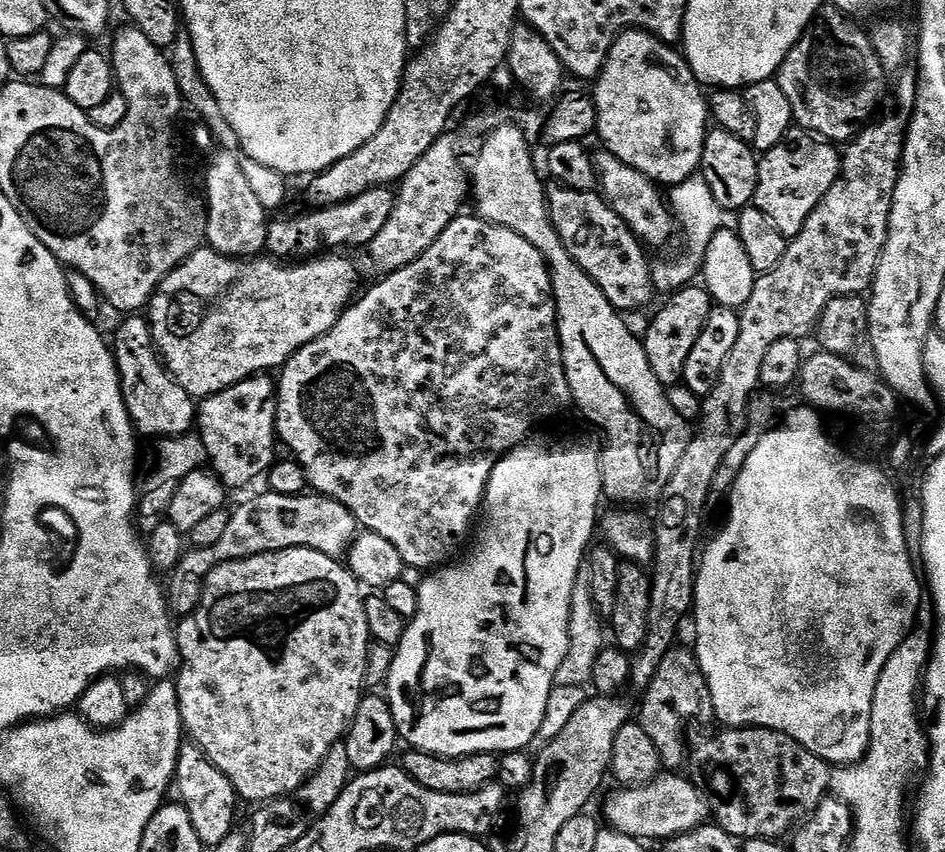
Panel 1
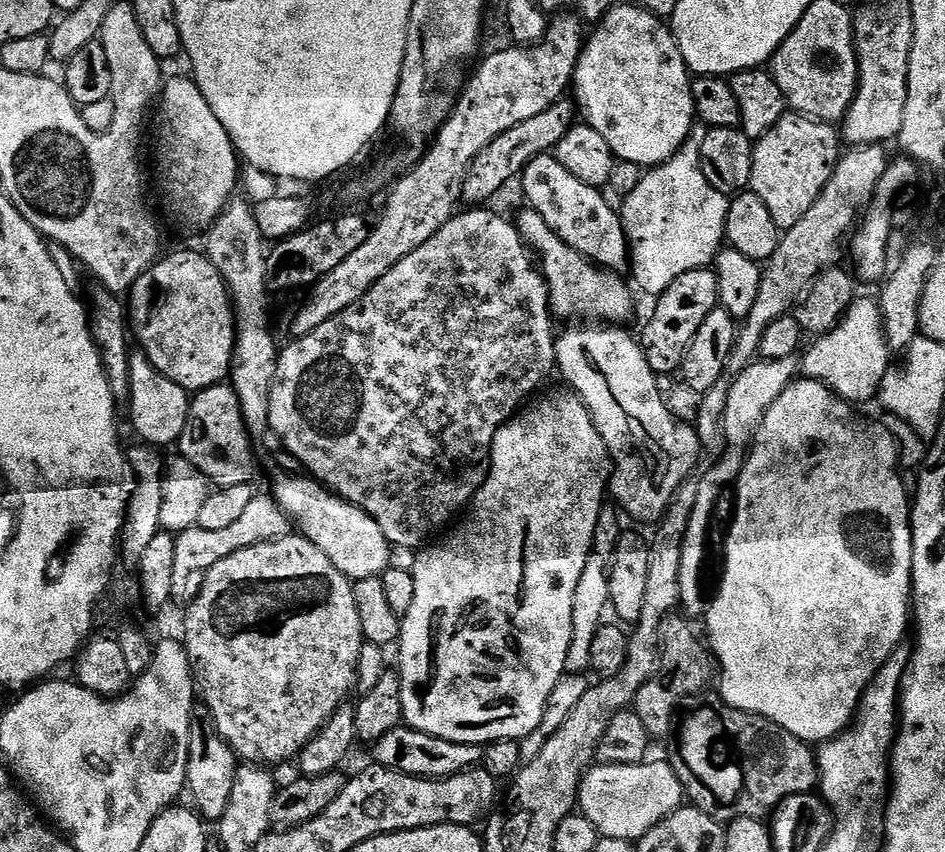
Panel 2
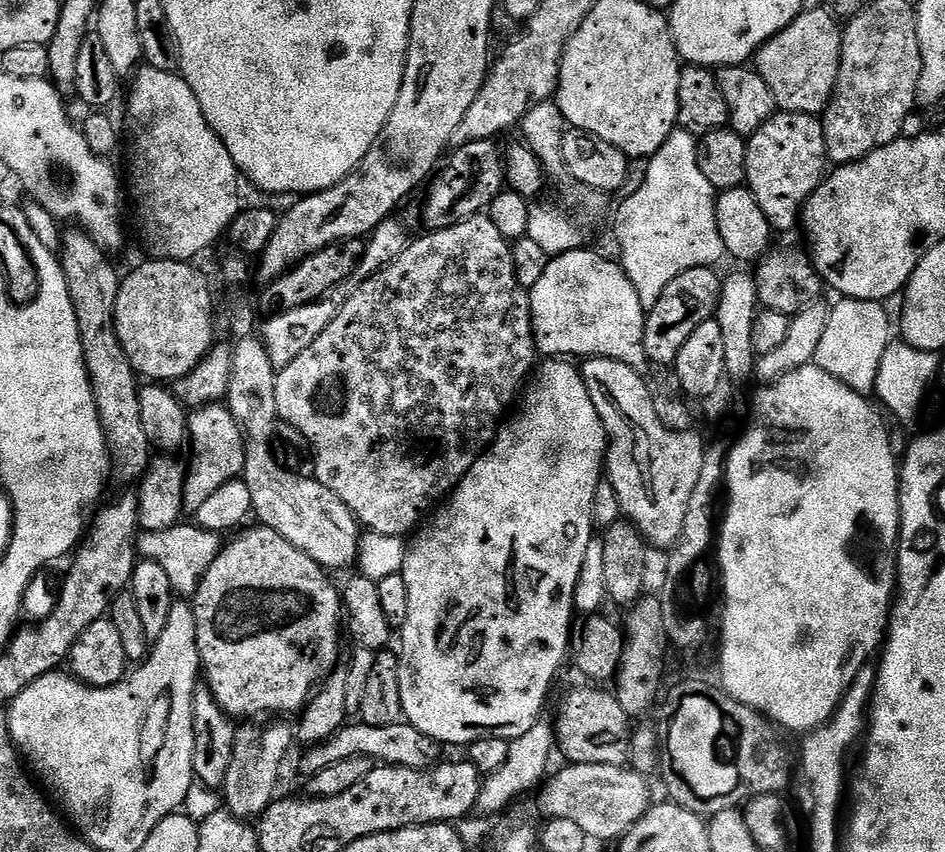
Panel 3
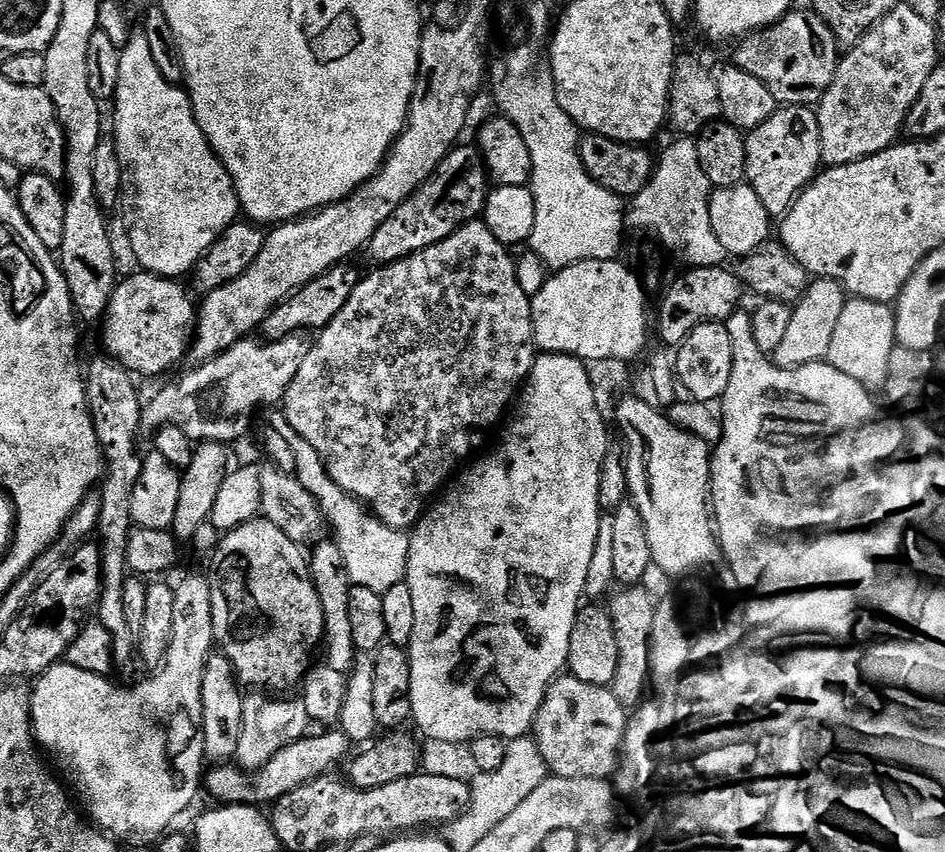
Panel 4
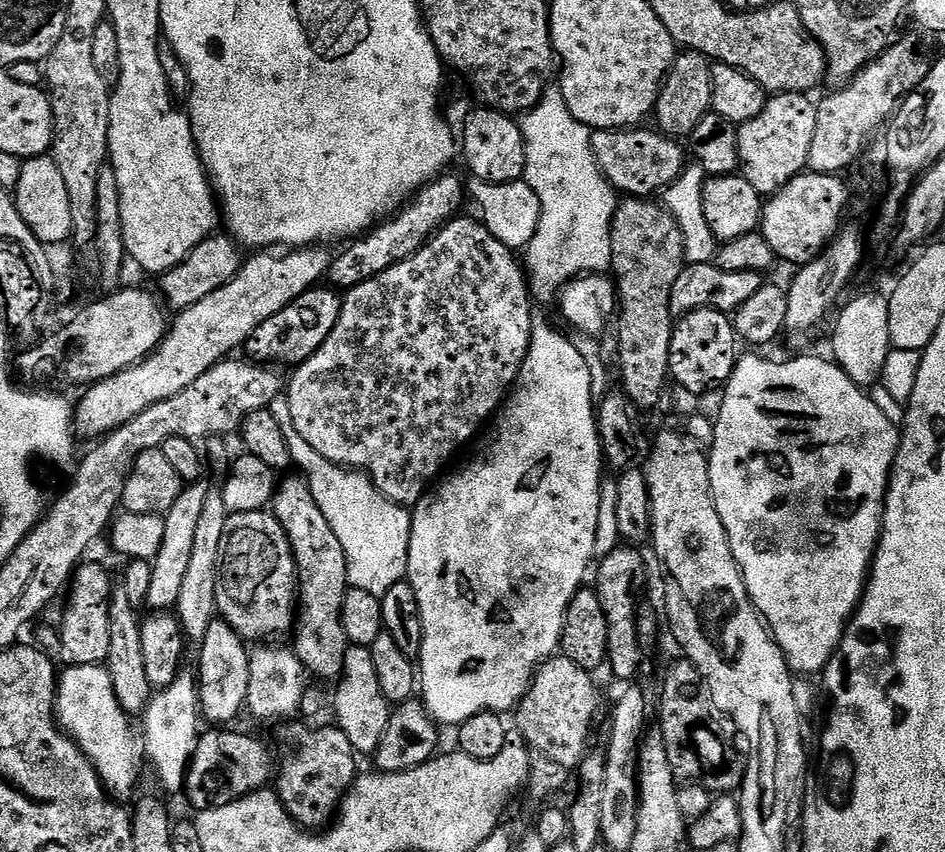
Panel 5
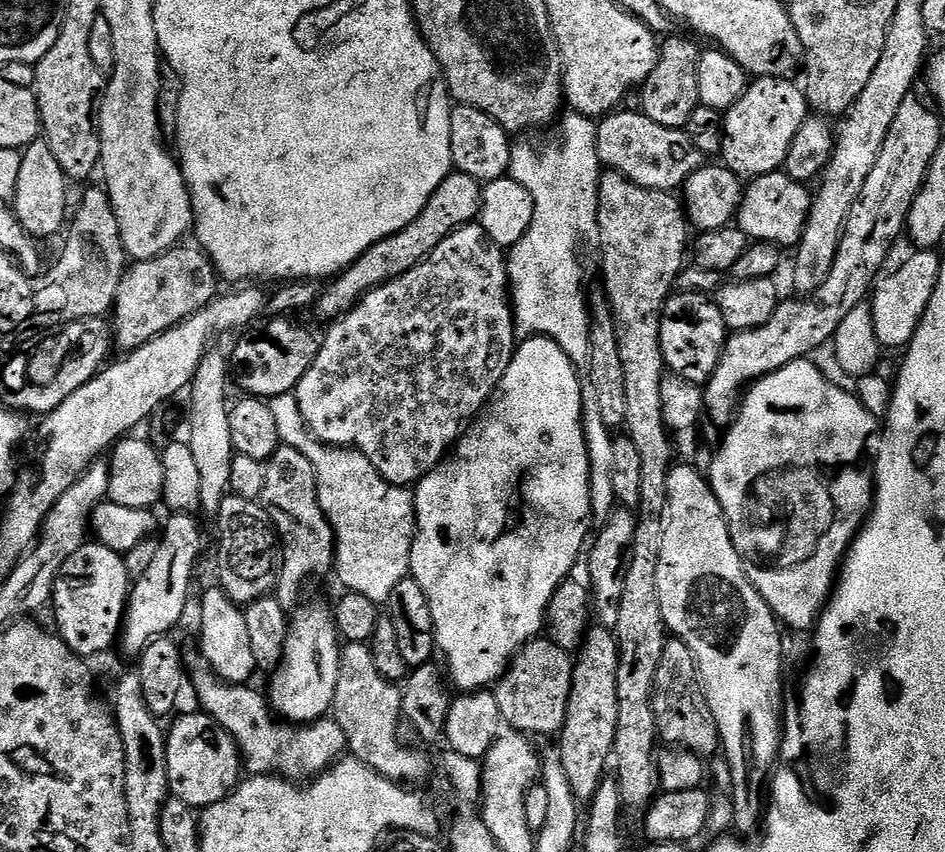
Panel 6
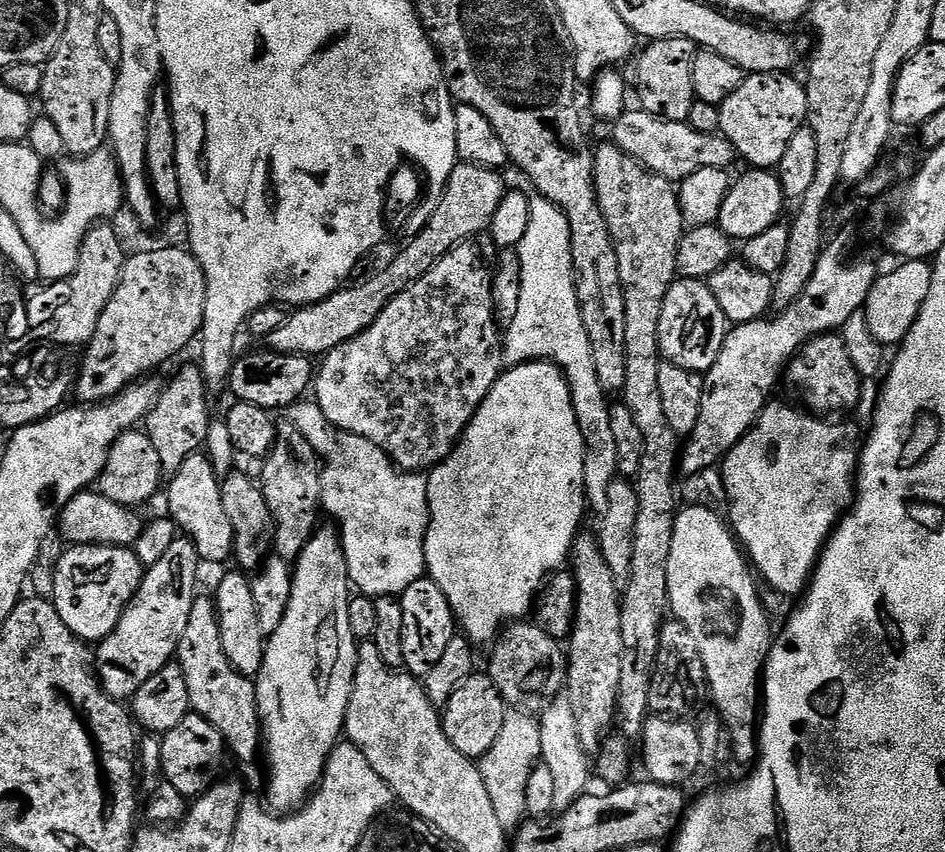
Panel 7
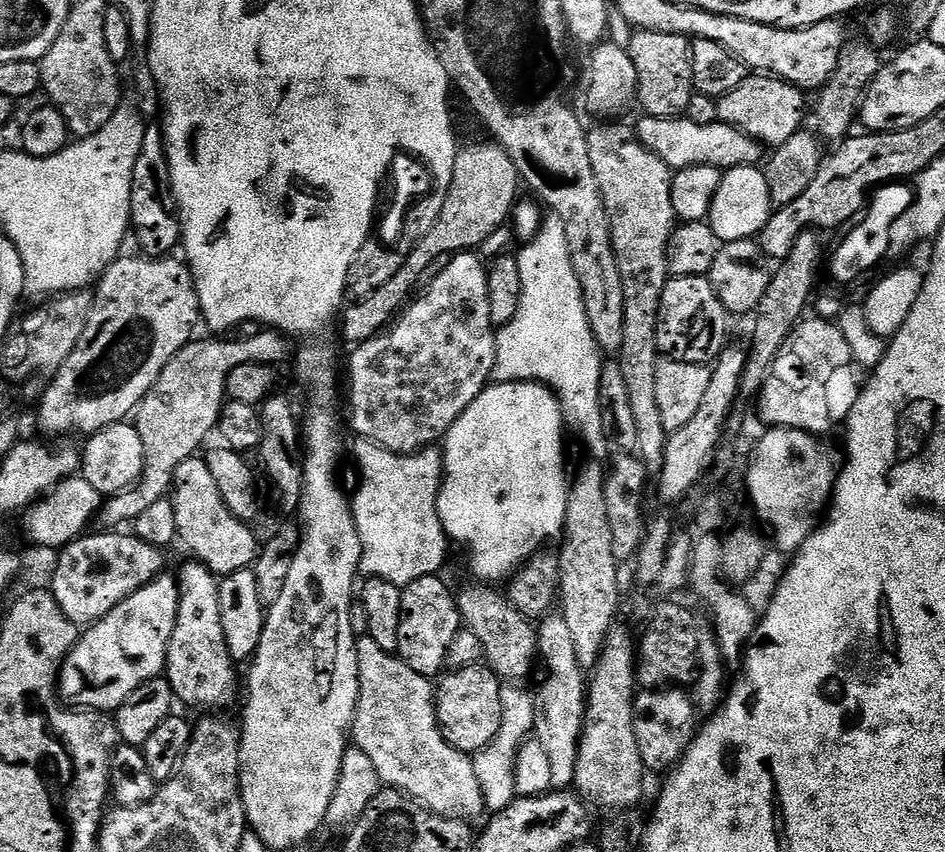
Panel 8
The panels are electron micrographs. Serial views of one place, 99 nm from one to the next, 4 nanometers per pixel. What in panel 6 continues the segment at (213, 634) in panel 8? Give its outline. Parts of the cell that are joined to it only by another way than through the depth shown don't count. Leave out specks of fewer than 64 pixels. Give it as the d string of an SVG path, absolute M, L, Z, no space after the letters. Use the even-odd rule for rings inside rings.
M200 654L187 657L186 672L190 677L191 691L192 688L196 691L196 700L200 703L197 705L231 734L240 747L243 767L251 775L273 775L289 782L311 782L345 755L348 747L346 734L342 734L342 726L338 726L336 720L325 718L297 725L285 722L274 715L265 693L263 696L252 686L219 680Z

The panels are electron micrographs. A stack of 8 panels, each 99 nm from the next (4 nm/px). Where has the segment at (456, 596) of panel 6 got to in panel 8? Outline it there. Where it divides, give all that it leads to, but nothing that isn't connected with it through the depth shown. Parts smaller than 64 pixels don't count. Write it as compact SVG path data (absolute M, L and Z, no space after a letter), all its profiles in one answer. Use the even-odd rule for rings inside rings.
M510 382L509 384L489 383L487 388L462 410L458 422L450 426L447 436L442 441L442 455L444 457L444 480L440 484L438 494L438 514L447 534L449 541L453 545L461 544L468 551L468 564L472 567L472 572L477 581L496 582L492 580L507 581L512 573L521 567L525 562L532 559L537 552L545 547L547 540L552 540L561 535L566 522L566 510L568 509L568 489L570 487L570 475L564 469L564 411L560 408L560 401L556 398L556 393L547 388L545 384L535 382Z

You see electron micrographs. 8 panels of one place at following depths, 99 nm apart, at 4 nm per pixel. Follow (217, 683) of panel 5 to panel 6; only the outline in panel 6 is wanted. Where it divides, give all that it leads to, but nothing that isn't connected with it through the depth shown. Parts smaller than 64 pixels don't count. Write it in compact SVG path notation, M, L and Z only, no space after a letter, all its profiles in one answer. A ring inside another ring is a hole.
M219 586L208 588L200 600L200 644L199 653L219 680L228 684L247 685L258 669L254 649L250 646L250 629L246 626L244 608L235 604Z

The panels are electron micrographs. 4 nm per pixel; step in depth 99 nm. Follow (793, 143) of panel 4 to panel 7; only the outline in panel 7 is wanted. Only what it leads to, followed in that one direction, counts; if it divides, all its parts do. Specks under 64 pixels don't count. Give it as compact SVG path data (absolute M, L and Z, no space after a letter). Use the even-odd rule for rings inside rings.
M754 72L745 75L744 81L718 105L720 109L719 135L730 142L737 157L748 163L747 167L752 170L772 170L781 162L786 154L786 148L790 146L790 140L798 130L805 127L808 119L808 89L803 83L795 80L795 75L781 74L779 72Z

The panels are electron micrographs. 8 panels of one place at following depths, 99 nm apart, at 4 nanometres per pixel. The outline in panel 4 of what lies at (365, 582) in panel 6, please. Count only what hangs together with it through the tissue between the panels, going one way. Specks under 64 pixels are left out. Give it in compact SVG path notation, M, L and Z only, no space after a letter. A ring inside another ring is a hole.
M276 410L270 422L270 428L282 434L286 441L290 442L290 447L297 459L295 478L310 490L312 497L318 502L320 509L324 511L324 518L327 527L332 528L331 535L335 544L342 550L342 559L346 562L348 580L353 585L364 586L369 590L374 590L383 594L390 590L390 586L398 586L405 583L408 574L408 551L410 550L410 536L407 531L399 528L386 526L372 515L365 505L361 504L356 497L350 495L338 482L330 478L318 450L306 442L290 426L290 422L284 417L283 411Z

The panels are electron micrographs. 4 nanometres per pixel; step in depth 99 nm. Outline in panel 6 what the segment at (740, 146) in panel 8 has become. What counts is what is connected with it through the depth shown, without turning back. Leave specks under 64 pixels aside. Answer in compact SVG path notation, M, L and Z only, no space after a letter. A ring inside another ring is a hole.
M617 110L596 125L596 149L605 169L620 172L630 182L650 190L672 192L679 189L705 163L706 158L690 142L687 131L658 126L643 111Z

